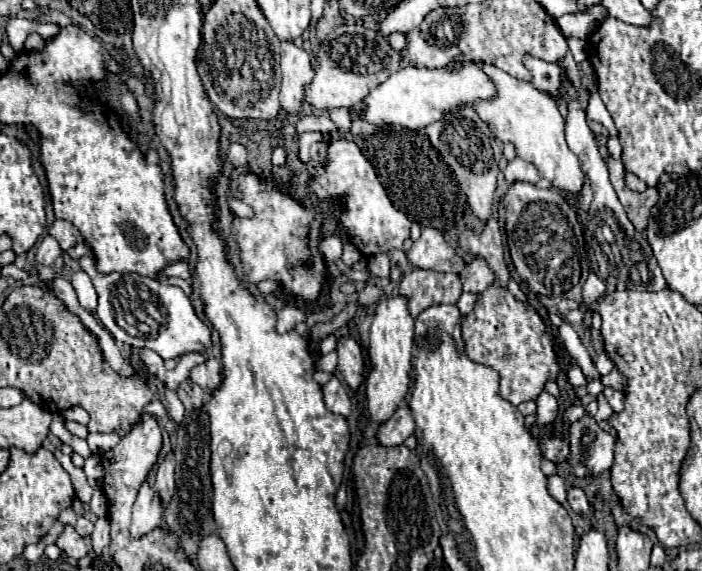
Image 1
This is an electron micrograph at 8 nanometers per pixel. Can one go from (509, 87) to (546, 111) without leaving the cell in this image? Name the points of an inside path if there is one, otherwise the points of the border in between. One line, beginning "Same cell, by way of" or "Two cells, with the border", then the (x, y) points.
Same cell, by way of (530, 94)

